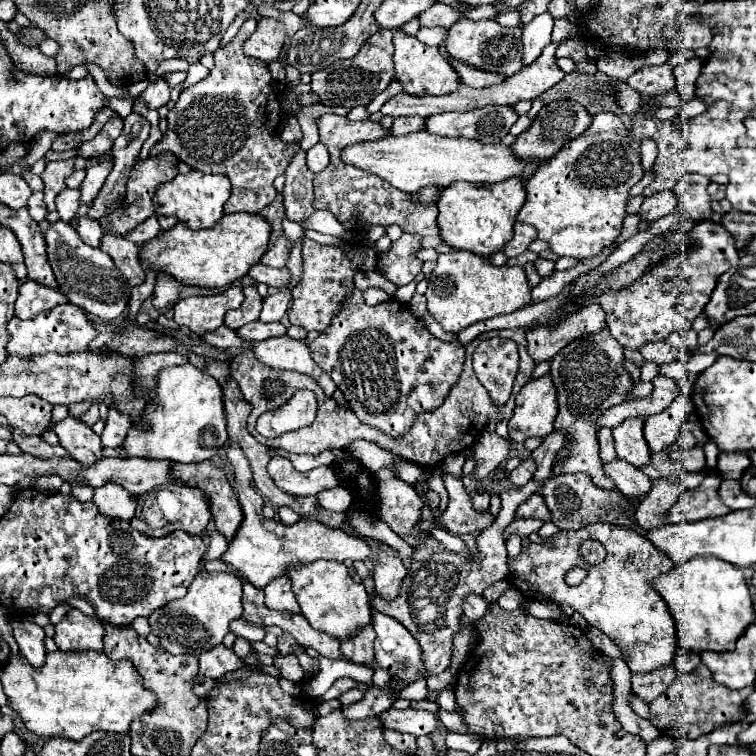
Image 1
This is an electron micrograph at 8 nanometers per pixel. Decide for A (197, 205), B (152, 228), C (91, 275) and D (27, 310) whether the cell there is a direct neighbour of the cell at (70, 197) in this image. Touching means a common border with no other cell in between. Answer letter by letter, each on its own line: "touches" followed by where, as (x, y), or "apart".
A: apart
B: apart
C: touches (62, 220)
D: apart

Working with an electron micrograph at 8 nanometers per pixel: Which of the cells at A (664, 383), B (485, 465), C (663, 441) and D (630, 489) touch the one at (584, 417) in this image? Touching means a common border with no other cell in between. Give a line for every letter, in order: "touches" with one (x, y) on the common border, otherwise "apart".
A: touches (607, 410)
B: apart
C: apart
D: touches (608, 475)

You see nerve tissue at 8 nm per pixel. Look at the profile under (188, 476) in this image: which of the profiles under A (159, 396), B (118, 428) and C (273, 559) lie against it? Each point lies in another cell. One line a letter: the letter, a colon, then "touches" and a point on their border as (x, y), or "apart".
A: touches (192, 462)
B: apart
C: touches (241, 510)

